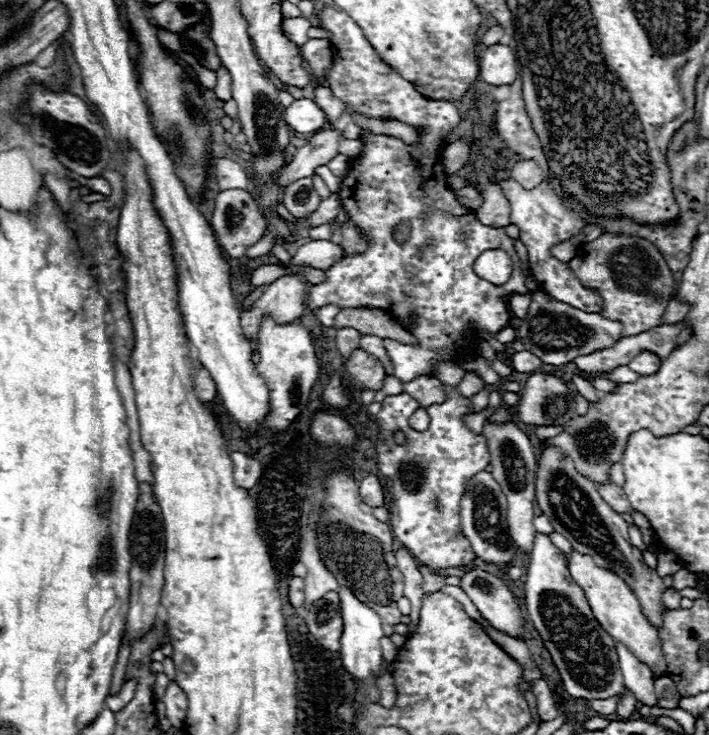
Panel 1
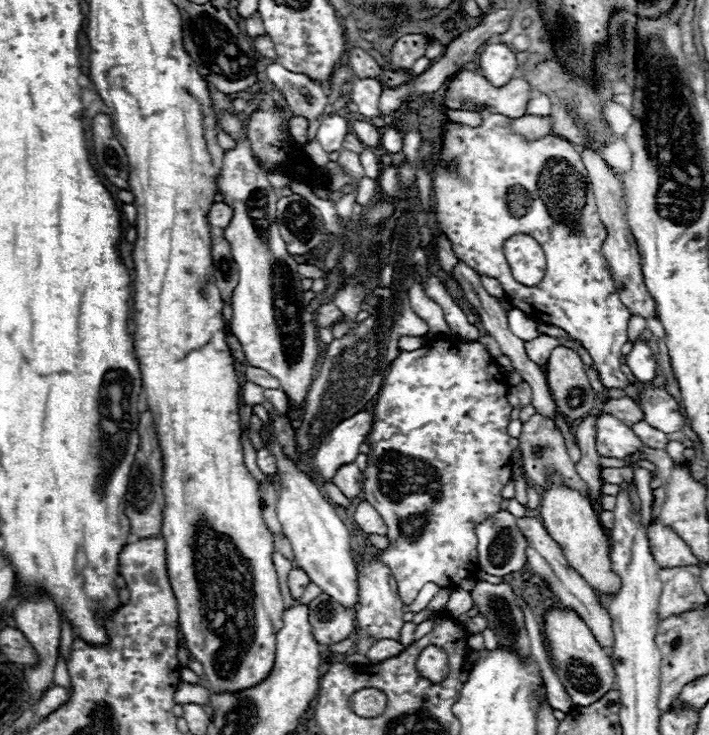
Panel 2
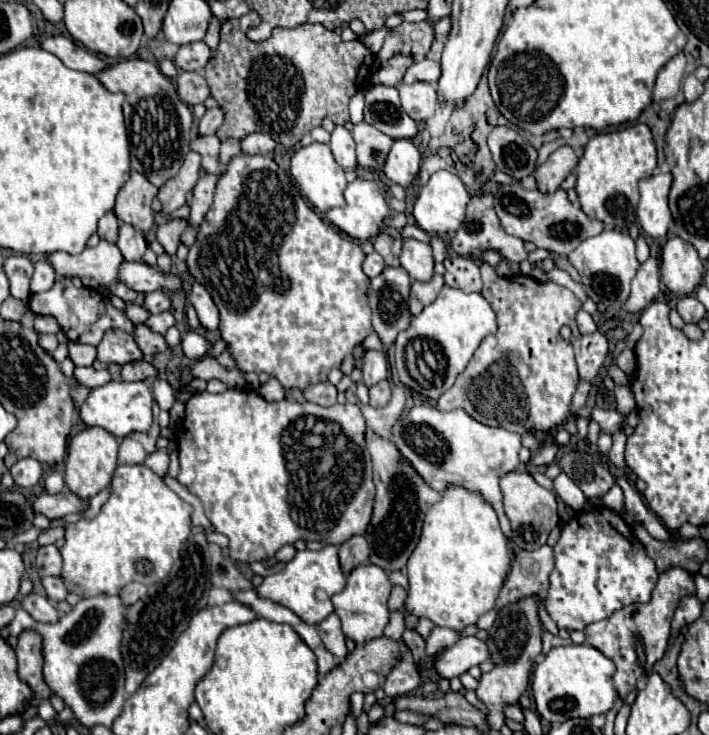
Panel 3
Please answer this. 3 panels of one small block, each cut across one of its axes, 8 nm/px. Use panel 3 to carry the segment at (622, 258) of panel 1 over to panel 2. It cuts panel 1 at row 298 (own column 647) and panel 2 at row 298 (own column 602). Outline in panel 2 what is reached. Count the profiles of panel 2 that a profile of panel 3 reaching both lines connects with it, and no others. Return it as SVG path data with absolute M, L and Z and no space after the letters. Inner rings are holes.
M582 150L582 162L586 164L588 170L588 178L592 184L598 204L598 212L600 212L600 220L604 222L608 236L604 240L602 246L602 256L608 262L610 268L610 276L616 282L616 290L620 294L622 304L630 310L632 316L642 316L642 318L658 318L656 314L656 302L652 298L652 294L648 292L646 284L644 284L644 274L642 274L642 260L640 260L640 250L638 250L638 242L628 226L628 204L624 200L624 185L620 181L616 173L606 166L606 162L600 158L600 154L596 150Z

